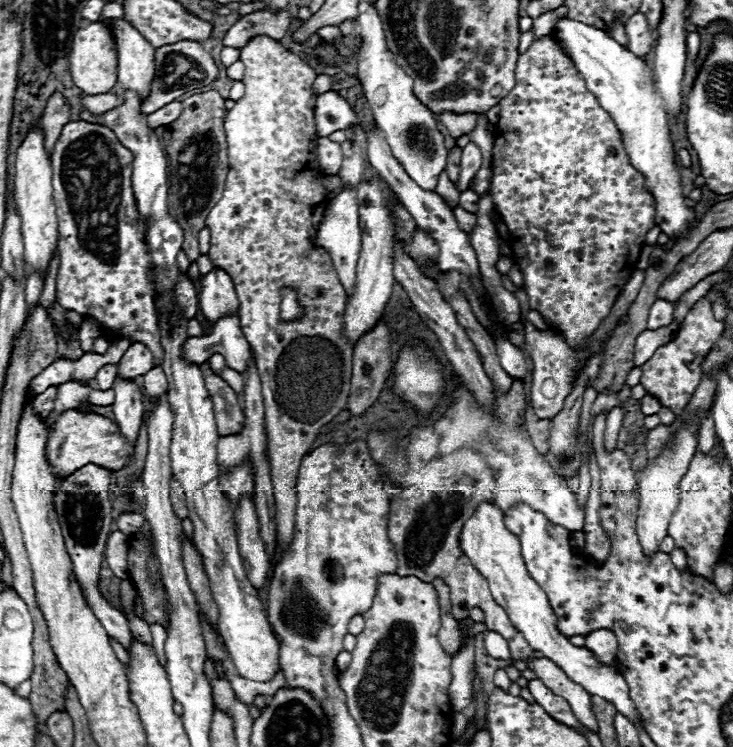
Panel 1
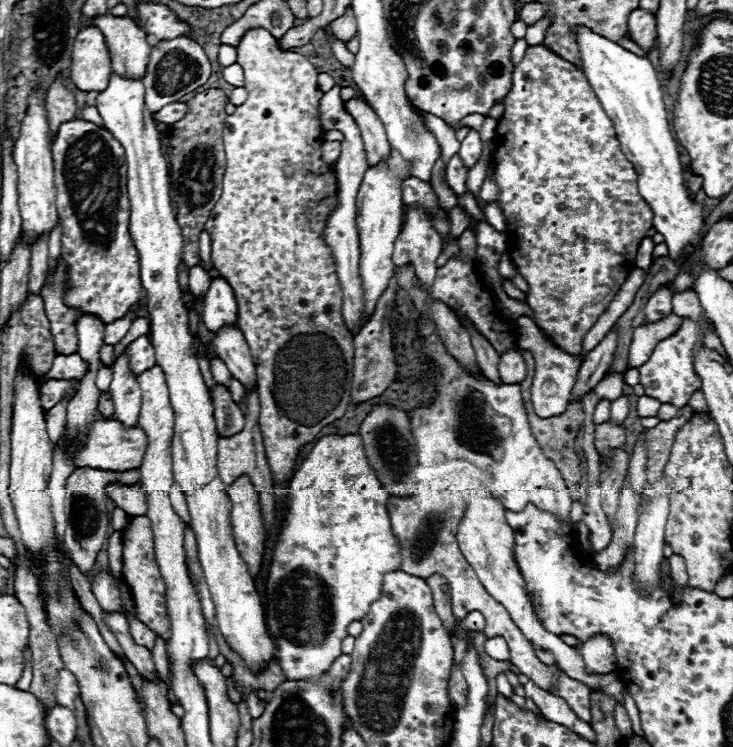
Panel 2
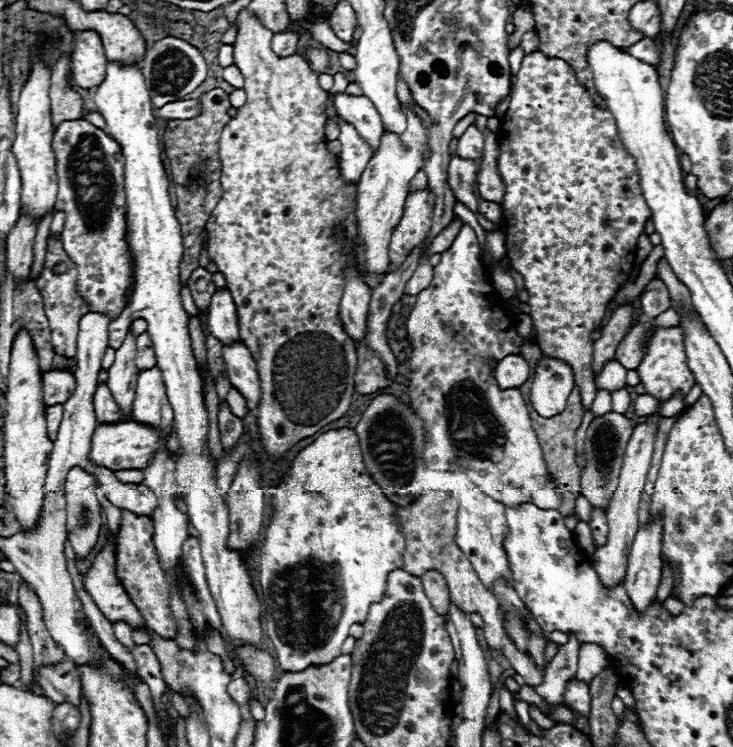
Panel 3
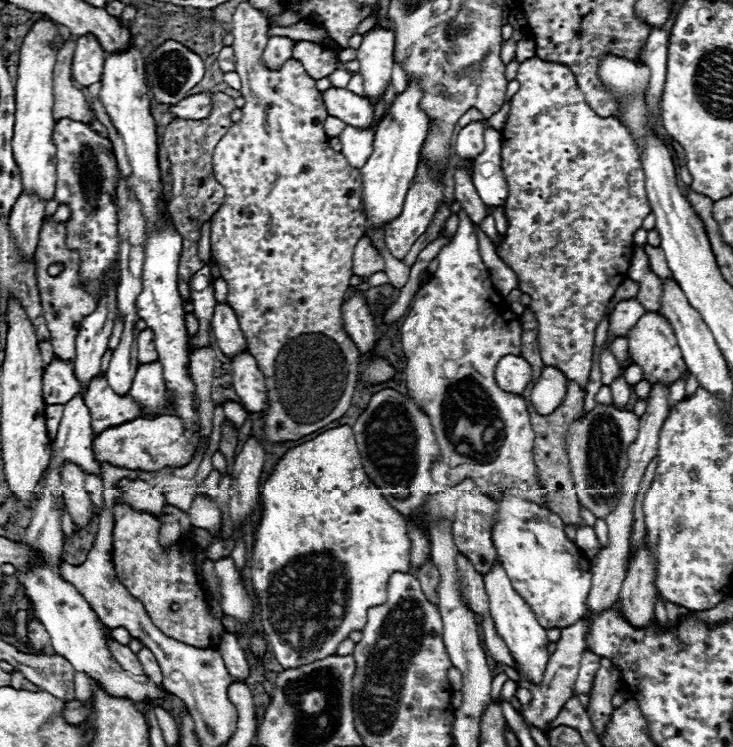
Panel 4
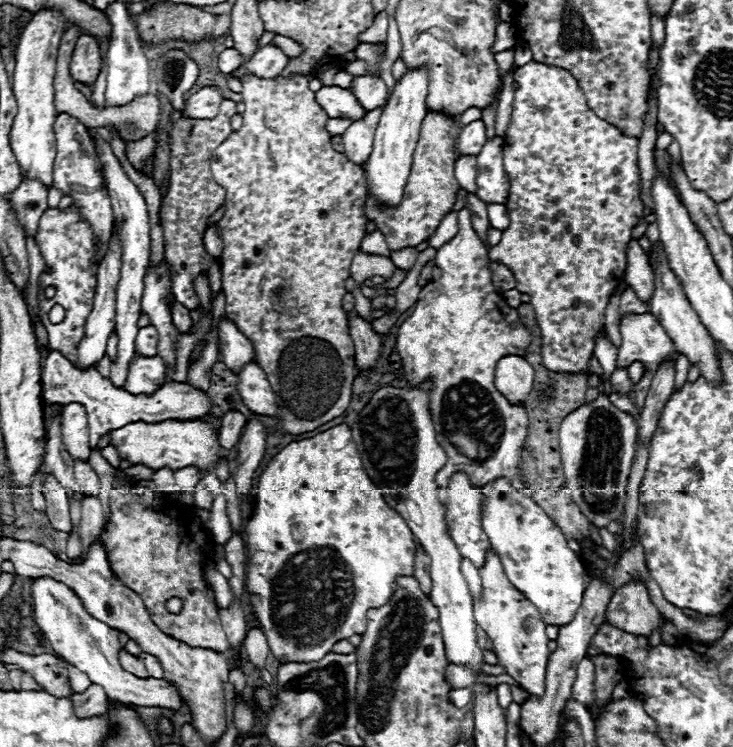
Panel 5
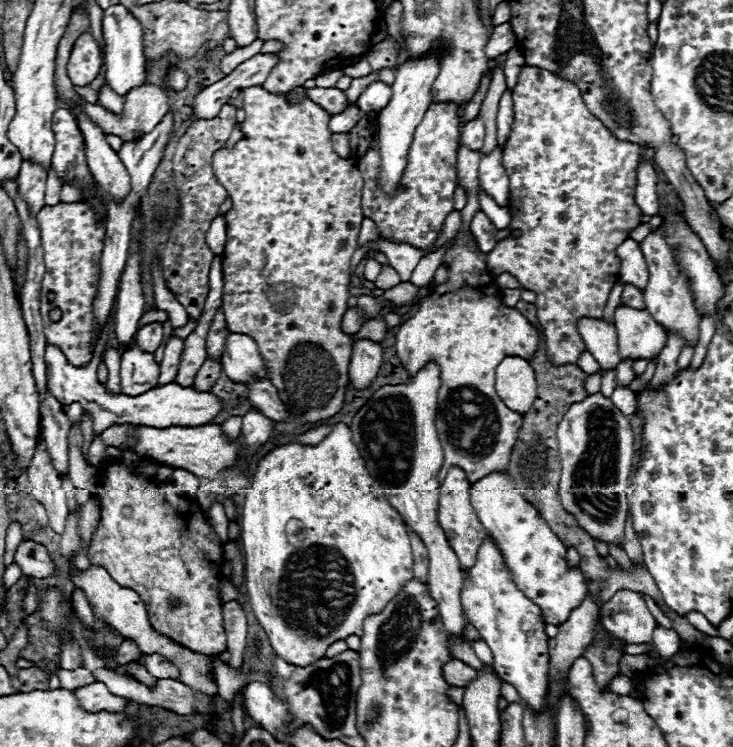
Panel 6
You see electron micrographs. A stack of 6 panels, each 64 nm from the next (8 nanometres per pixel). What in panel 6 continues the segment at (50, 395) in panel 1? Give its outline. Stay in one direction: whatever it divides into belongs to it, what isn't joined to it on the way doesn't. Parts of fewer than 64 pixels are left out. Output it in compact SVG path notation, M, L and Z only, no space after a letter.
M109 317L95 346L92 362L84 368L72 366L56 346L48 344L44 358L46 358L46 380L48 380L46 386L48 386L50 394L60 404L80 402L82 408L90 414L90 418L94 422L94 436L102 434L106 428L110 428L114 424L144 424L144 426L154 426L154 428L210 424L212 418L222 410L222 402L216 396L212 396L210 392L196 392L192 386L184 388L180 384L170 382L160 388L148 390L140 396L126 396L126 394L112 394L110 390L106 390L106 386L102 382L98 382L97 368L109 343L112 324L112 317Z

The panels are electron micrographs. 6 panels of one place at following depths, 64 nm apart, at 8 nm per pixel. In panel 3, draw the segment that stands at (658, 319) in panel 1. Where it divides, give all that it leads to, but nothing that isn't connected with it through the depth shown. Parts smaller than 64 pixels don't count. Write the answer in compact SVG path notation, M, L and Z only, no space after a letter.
M652 280L642 294L644 318L652 320L670 308L670 294L662 280Z

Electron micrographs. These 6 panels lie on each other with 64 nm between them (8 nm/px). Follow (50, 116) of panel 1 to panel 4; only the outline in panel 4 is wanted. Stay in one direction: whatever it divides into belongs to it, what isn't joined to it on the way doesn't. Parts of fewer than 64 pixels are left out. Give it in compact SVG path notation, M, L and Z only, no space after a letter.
M76 36L68 38L66 44L58 50L56 56L56 66L54 66L54 84L52 84L52 94L54 94L54 106L52 114L56 122L60 118L72 118L90 124L96 114L90 110L86 98L78 88L74 88L74 80L70 74L72 66L72 56L74 56L74 46L76 46Z

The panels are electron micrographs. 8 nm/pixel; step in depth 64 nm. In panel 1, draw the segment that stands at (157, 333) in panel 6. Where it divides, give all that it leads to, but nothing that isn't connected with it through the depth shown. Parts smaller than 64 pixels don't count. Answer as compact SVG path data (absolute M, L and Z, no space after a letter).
M132 344L122 360L118 362L118 376L120 378L136 378L146 374L154 366L154 356L144 344Z

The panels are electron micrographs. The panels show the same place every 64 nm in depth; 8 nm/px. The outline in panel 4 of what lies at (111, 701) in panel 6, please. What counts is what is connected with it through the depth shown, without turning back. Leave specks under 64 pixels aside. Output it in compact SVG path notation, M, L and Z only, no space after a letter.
M78 700L66 702L64 712L62 712L64 720L66 720L68 724L74 724L74 726L80 724L88 714L92 714L92 704L90 704L90 706L82 706Z

